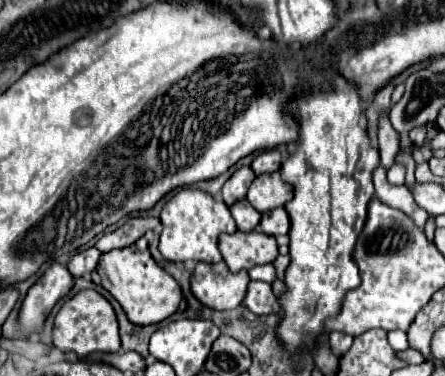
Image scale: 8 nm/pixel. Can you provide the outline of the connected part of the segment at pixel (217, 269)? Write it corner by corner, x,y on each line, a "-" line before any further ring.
201,262
195,266
195,272
191,276
191,292
201,304
213,310
237,308
245,298
247,284
249,276
245,270
233,274
223,262

